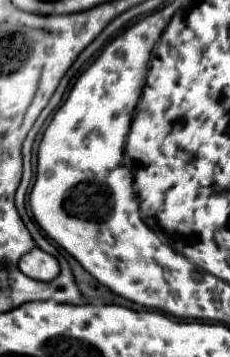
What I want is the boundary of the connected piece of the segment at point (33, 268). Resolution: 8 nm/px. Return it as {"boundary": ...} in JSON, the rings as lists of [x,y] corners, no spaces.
{"boundary":[[[33,248],[31,252],[27,252],[21,260],[19,260],[19,268],[23,274],[27,274],[29,278],[35,280],[43,280],[49,282],[53,278],[59,276],[59,262],[55,256],[43,252],[41,248]]]}

